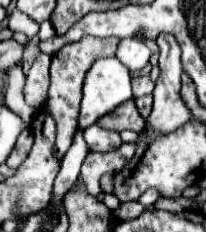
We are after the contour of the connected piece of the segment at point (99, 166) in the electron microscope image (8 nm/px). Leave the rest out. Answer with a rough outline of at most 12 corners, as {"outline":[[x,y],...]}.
{"outline":[[136,143],[110,153],[88,153],[80,173],[88,193],[98,179],[118,173],[134,157]]}

